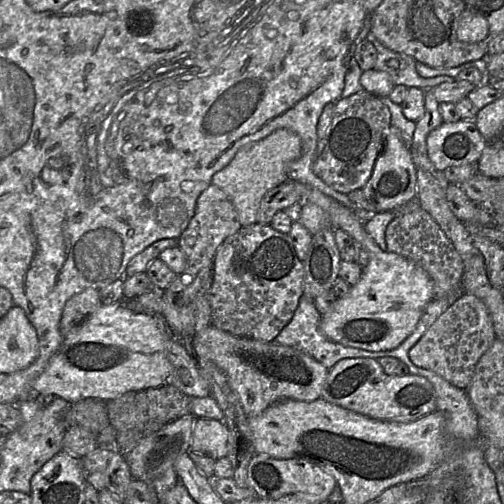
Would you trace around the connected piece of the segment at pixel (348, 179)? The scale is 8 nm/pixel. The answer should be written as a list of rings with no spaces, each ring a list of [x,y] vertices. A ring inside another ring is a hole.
[[[363,90],[340,98],[334,104],[327,141],[313,164],[313,172],[325,184],[340,193],[348,194],[353,190],[362,189],[372,175],[375,162],[384,147],[386,131],[390,126],[390,110],[376,95]]]

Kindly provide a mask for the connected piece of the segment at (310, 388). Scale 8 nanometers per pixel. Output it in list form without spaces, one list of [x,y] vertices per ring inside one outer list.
[[[212,324],[194,337],[193,348],[197,361],[211,361],[226,375],[248,418],[281,400],[315,401],[321,396],[329,372],[320,362],[296,348],[234,336]]]

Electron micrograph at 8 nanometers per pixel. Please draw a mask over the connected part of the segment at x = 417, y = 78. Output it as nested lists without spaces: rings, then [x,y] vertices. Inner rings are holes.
[[[369,32],[366,39],[373,43],[376,50],[380,52],[381,57],[391,57],[396,59],[390,60],[388,62],[391,70],[384,71],[391,77],[395,86],[404,85],[408,88],[417,87],[426,91],[428,89],[433,89],[441,83],[450,83],[456,81],[455,78],[445,75],[435,76],[432,78],[422,77],[417,73],[415,69],[416,60],[414,58],[390,50],[381,42],[379,42],[371,32]],[[400,62],[402,62],[402,65]]]

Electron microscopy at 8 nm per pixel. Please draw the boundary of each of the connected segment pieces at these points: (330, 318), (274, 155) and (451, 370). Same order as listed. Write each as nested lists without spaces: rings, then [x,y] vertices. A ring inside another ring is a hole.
[[[296,182],[295,190],[302,202],[322,208],[330,217],[333,229],[347,232],[354,242],[367,251],[369,262],[359,281],[349,293],[337,298],[332,307],[321,315],[319,328],[329,339],[351,348],[383,351],[396,348],[415,329],[425,307],[433,299],[433,283],[418,264],[393,252],[384,252],[366,232],[364,221],[355,210],[346,207],[315,187]]]
[[[278,129],[264,139],[239,150],[227,166],[213,175],[211,183],[222,189],[231,200],[242,227],[249,226],[257,223],[257,212],[263,196],[288,180],[288,167],[301,154],[301,138],[290,130]]]
[[[464,293],[425,331],[409,350],[409,358],[416,366],[434,371],[454,386],[466,389],[478,360],[495,339],[493,322],[485,304],[474,295]]]

